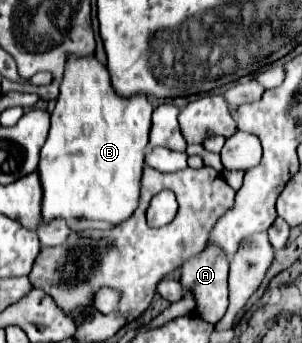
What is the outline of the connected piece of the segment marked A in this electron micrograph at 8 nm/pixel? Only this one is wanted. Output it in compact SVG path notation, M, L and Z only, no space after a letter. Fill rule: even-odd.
M208 243L198 255L190 257L180 269L180 285L186 293L192 293L196 299L194 315L206 323L216 325L226 309L228 309L228 257L216 247L216 243Z

